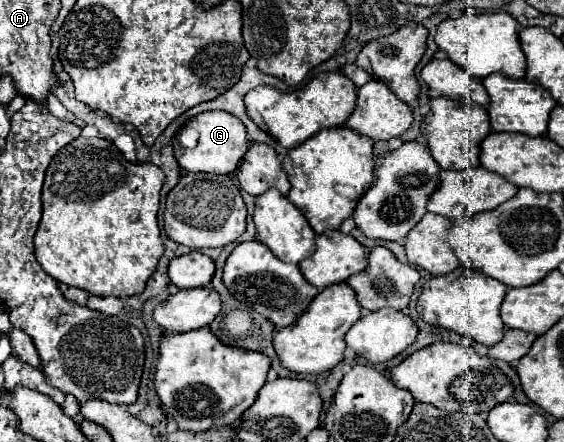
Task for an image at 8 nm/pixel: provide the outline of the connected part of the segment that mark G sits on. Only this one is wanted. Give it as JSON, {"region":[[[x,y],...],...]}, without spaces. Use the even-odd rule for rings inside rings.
{"region":[[[203,112],[197,114],[193,120],[189,120],[187,132],[195,134],[193,146],[179,146],[175,148],[175,158],[179,166],[187,172],[213,172],[213,174],[231,174],[241,164],[247,148],[249,138],[245,132],[245,126],[239,118],[235,118],[229,112]]]}

